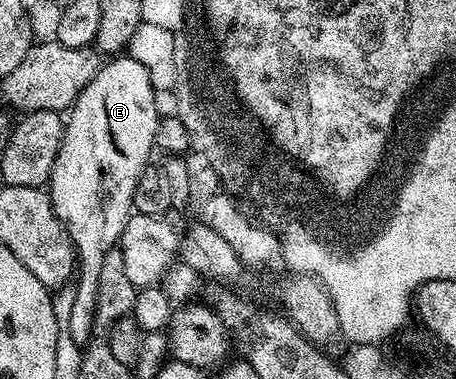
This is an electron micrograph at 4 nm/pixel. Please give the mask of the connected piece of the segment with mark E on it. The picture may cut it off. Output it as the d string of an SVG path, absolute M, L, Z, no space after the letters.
M119 55L108 63L100 64L90 83L81 91L65 117L61 147L53 163L49 192L53 211L67 226L71 242L75 244L81 266L77 271L76 299L70 314L70 335L80 346L86 346L95 329L95 304L100 304L99 276L108 264L111 248L118 246L125 231L127 220L133 214L134 191L142 171L152 160L151 148L159 133L159 105L149 71L129 55Z

